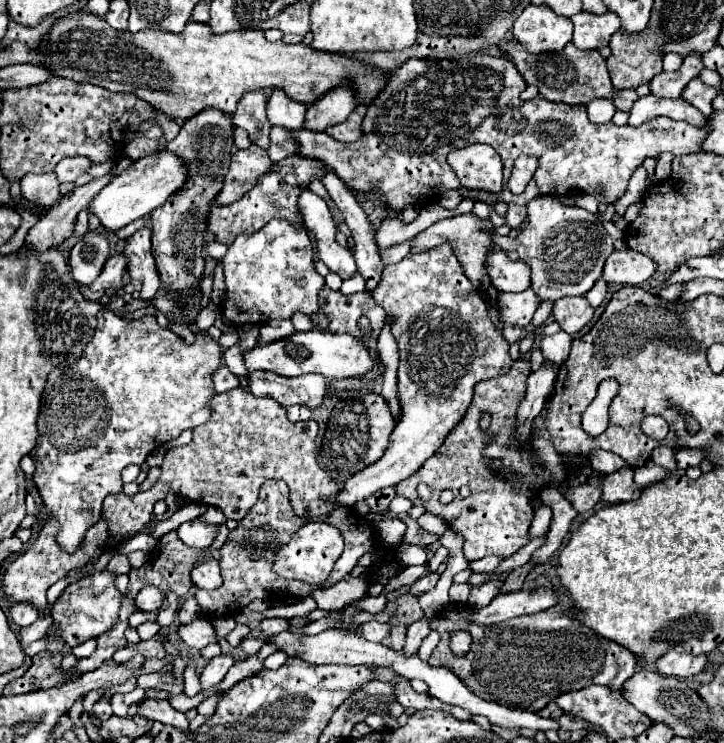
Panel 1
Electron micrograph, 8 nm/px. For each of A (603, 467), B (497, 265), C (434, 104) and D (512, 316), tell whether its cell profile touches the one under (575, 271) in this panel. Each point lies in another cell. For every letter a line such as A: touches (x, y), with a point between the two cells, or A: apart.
A: apart
B: touches (529, 268)
C: touches (543, 194)
D: touches (536, 293)

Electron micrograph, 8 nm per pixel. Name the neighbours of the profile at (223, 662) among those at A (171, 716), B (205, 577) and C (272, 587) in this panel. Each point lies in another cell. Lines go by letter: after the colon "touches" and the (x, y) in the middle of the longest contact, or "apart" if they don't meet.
A: apart
B: apart
C: apart

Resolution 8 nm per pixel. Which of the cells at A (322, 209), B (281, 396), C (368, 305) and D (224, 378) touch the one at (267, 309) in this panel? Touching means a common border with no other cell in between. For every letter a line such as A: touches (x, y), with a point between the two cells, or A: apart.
A: touches (311, 238)
B: apart
C: touches (318, 300)
D: apart

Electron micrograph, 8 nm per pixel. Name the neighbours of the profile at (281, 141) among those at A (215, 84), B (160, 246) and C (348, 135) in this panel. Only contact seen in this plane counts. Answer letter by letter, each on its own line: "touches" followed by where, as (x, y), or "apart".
A: apart
B: apart
C: apart

